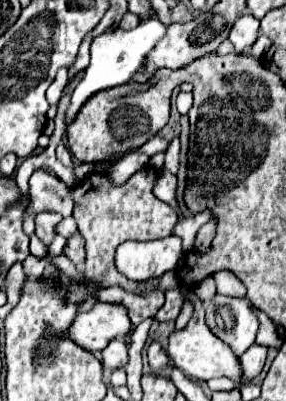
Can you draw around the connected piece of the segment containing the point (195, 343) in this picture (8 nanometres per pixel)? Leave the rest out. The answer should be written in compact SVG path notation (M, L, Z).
M195 303L193 317L191 317L189 325L183 331L175 331L169 337L169 349L167 349L169 357L173 359L175 367L179 371L183 371L187 377L193 377L193 379L199 379L199 381L209 381L213 377L229 377L233 381L239 381L241 373L243 373L239 357L233 353L233 349L227 343L223 343L221 339L217 339L209 331L203 315L205 315L203 307L199 303Z

